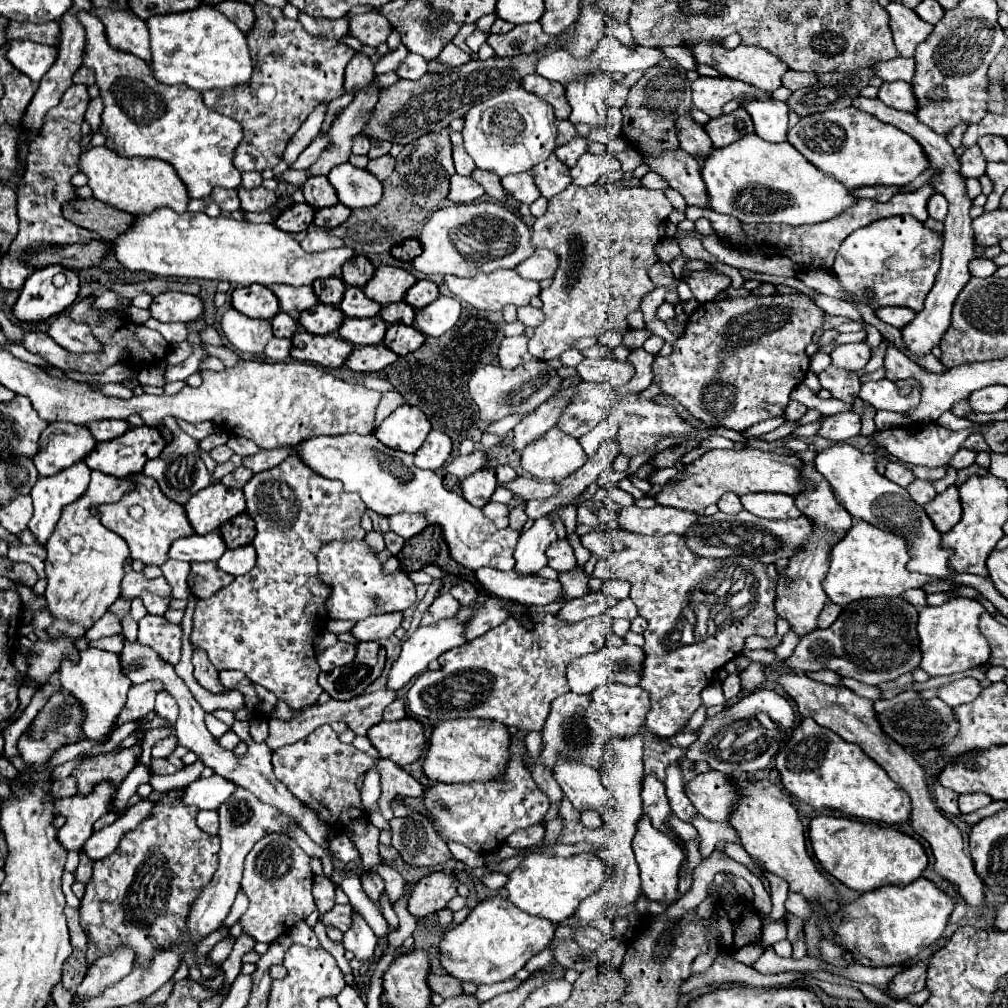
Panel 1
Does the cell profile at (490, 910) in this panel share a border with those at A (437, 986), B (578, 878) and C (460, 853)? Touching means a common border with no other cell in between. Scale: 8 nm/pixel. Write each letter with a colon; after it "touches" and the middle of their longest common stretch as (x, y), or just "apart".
A: touches (453, 977)
B: touches (525, 912)
C: apart

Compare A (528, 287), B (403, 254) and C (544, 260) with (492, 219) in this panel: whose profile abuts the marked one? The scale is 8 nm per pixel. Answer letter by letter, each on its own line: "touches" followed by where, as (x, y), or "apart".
A: touches (479, 272)
B: touches (420, 251)
C: touches (524, 259)

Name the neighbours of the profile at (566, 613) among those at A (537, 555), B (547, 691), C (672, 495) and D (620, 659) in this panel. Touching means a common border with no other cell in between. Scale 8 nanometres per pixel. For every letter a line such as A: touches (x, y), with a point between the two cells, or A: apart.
A: apart
B: touches (577, 620)
C: apart
D: apart

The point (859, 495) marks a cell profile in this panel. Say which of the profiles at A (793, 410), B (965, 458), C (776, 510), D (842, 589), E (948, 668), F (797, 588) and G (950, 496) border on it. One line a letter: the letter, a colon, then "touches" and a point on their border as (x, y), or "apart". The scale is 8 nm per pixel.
A: apart
B: apart
C: apart
D: touches (904, 540)
E: apart
F: touches (833, 493)
G: touches (931, 520)

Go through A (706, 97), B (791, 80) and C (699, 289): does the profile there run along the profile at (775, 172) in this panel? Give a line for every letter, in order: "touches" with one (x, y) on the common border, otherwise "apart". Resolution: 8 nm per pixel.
A: apart
B: apart
C: apart

